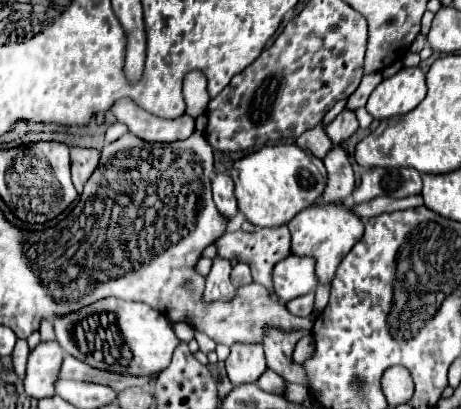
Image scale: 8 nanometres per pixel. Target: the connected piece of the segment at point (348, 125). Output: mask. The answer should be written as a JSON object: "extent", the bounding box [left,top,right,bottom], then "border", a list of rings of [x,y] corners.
{"extent":[326,110,358,146],"border":[[[342,110],[336,116],[336,120],[326,126],[326,134],[334,146],[348,140],[356,130],[358,130],[358,120],[356,120],[354,112],[350,112],[350,110]]]}

